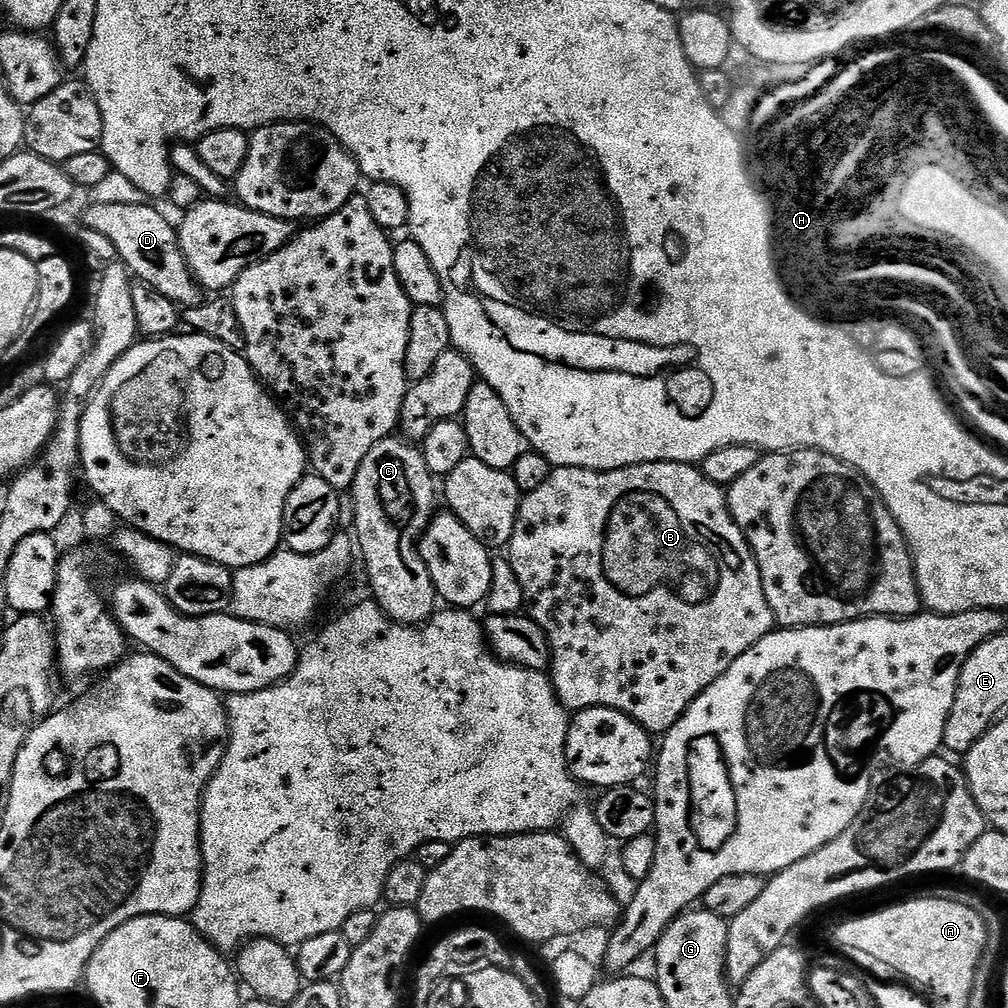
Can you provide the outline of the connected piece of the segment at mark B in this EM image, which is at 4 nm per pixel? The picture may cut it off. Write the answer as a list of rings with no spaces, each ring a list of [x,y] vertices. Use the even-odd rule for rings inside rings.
[[[667,460],[657,464],[635,464],[609,472],[553,468],[543,486],[538,486],[538,490],[527,493],[521,499],[514,534],[506,546],[506,559],[514,566],[518,582],[522,582],[527,616],[544,631],[548,639],[548,649],[552,651],[550,679],[561,704],[573,713],[581,712],[583,708],[613,708],[634,718],[634,722],[641,724],[650,734],[669,732],[678,718],[682,718],[684,711],[714,681],[722,678],[735,660],[742,658],[750,646],[766,638],[777,627],[762,590],[758,562],[748,539],[730,514],[725,489],[710,482],[699,467],[691,464],[671,464]]]

